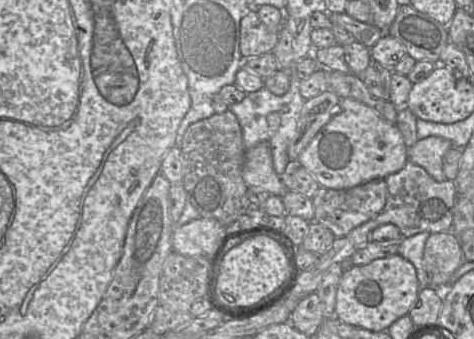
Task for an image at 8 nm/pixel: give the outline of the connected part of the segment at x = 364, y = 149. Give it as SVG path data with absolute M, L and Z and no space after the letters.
M341 98L336 113L318 131L298 157L321 187L349 189L373 179L386 179L401 170L408 161L409 149L396 123L390 123L372 107L352 98Z

